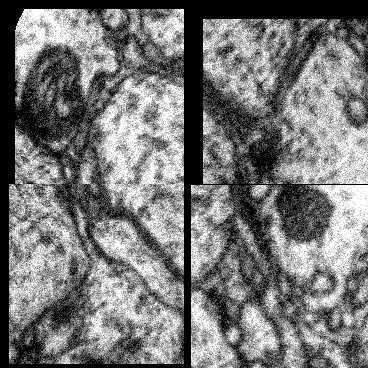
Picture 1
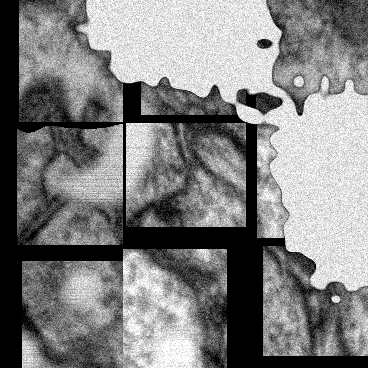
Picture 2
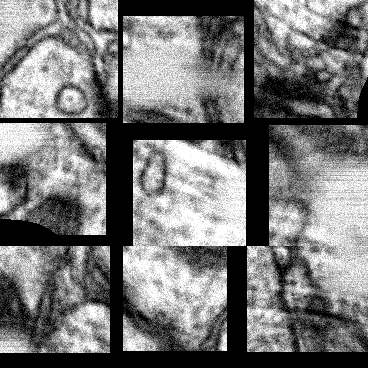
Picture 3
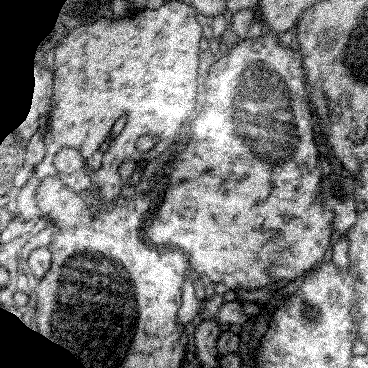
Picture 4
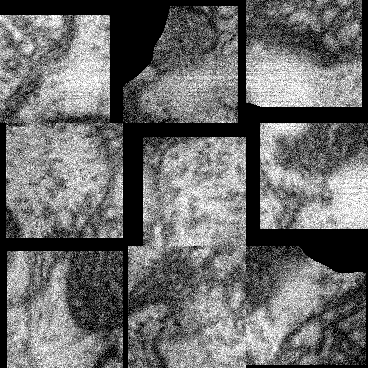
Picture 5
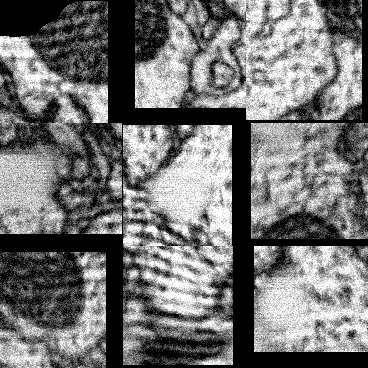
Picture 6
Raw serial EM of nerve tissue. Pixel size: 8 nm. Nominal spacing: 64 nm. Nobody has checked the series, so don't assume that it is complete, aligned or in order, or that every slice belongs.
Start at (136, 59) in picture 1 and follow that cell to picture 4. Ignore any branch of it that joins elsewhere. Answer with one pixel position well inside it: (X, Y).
(206, 333)

